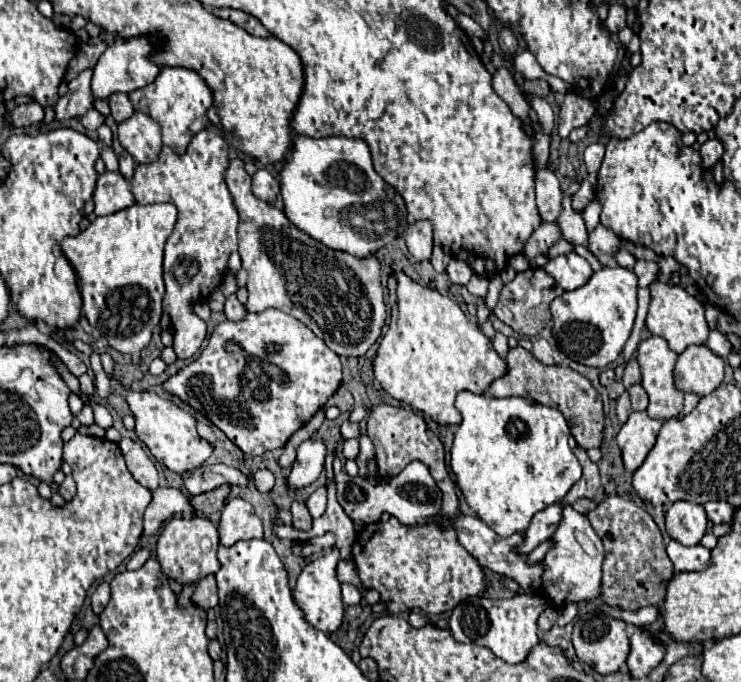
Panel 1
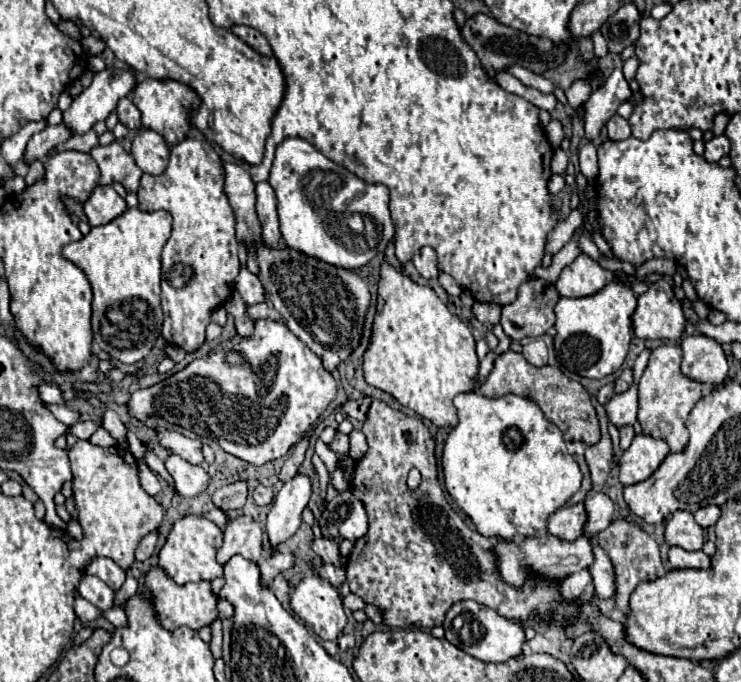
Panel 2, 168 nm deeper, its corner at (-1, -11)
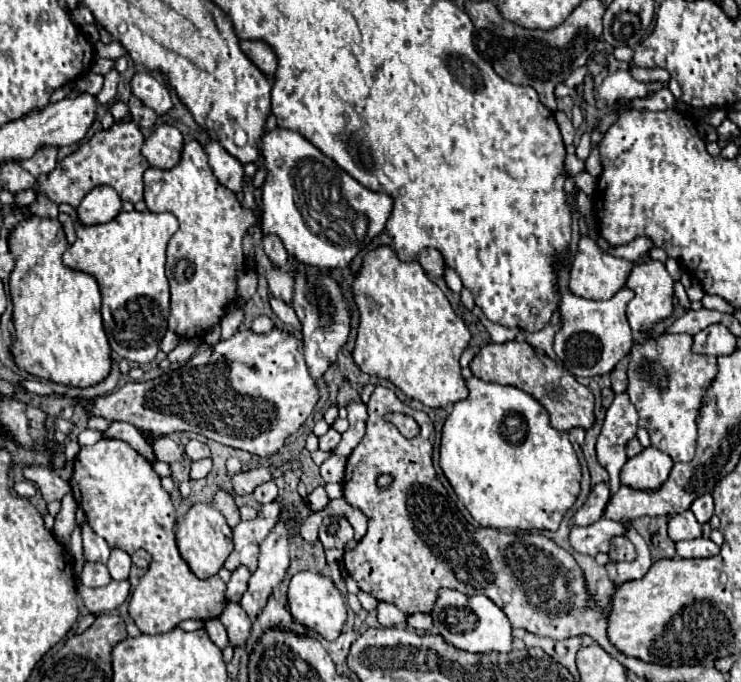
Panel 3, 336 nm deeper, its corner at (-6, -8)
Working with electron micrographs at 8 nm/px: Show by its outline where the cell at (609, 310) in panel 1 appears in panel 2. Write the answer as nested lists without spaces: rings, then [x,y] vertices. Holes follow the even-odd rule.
[[[610,282],[600,292],[586,298],[560,298],[556,312],[556,336],[554,350],[562,364],[584,378],[604,378],[616,372],[632,340],[632,314],[636,310],[634,292],[622,282]]]

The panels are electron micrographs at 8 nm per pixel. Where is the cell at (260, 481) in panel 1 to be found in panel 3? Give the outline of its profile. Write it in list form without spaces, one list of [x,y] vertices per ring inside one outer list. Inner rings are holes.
[[[269,481],[269,483],[259,485],[259,487],[253,491],[253,495],[255,495],[255,499],[257,499],[261,505],[275,501],[275,499],[277,499],[277,485],[275,485],[275,481]]]

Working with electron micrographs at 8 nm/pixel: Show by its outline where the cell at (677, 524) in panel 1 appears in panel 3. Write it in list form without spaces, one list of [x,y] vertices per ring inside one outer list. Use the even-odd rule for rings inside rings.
[[[691,511],[677,513],[669,519],[669,537],[677,543],[683,539],[697,539],[701,537],[701,525],[693,517]]]

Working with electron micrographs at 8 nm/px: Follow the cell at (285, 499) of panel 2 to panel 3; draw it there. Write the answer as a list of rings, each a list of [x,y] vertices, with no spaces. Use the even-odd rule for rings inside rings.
[[[281,515],[275,529],[263,541],[259,567],[249,579],[247,595],[243,595],[241,599],[241,607],[247,611],[251,619],[261,615],[263,607],[267,605],[267,599],[279,587],[279,583],[283,581],[289,569],[289,541],[287,541],[285,523],[287,517]]]

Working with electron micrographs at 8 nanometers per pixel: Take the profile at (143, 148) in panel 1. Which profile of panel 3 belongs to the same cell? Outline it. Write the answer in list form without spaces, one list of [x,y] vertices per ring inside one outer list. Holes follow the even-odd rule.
[[[159,125],[143,145],[143,155],[151,167],[171,169],[179,163],[183,151],[183,135],[173,125]]]

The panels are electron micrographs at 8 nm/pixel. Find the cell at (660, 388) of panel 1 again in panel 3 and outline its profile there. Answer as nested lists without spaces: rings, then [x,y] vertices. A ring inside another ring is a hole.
[[[661,333],[659,337],[645,337],[637,341],[629,353],[627,377],[629,401],[635,405],[639,413],[639,427],[647,429],[651,437],[651,445],[667,453],[673,461],[691,461],[697,447],[697,415],[701,409],[701,401],[711,387],[717,375],[717,357],[713,355],[697,355],[693,353],[693,337],[689,333]]]

